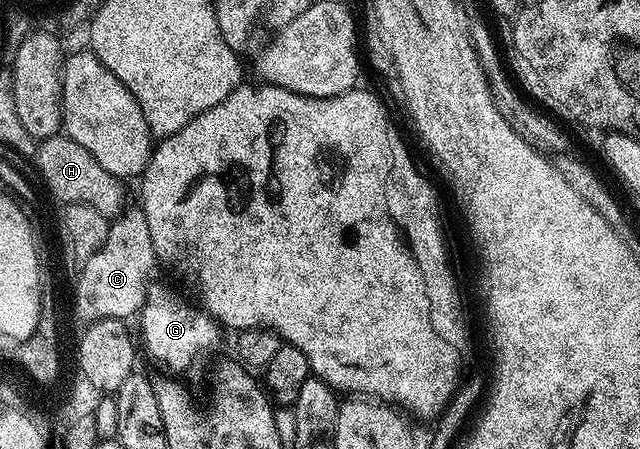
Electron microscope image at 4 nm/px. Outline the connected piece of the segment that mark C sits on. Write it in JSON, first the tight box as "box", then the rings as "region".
{"box":[71,213,156,324],"region":[[[135,213],[118,217],[110,223],[105,242],[85,264],[78,283],[78,291],[71,299],[71,306],[81,324],[98,320],[122,319],[142,311],[147,300],[150,278],[156,268],[155,251],[149,235],[149,226],[142,215]]]}

